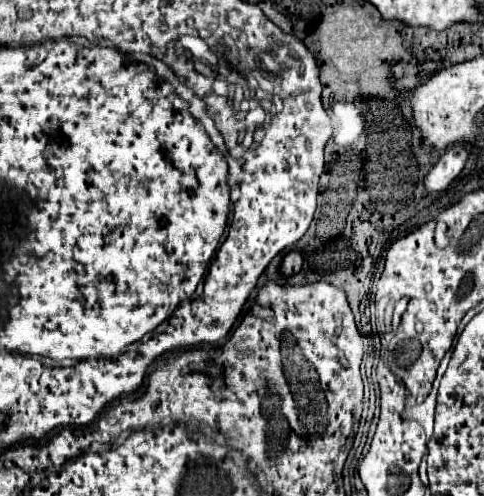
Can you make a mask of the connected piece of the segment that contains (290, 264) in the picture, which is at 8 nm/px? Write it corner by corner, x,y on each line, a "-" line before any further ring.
293,249
285,255
283,263
281,263
281,273
283,275
293,275
293,273
299,273
301,271
301,265
303,265
303,251
301,249

